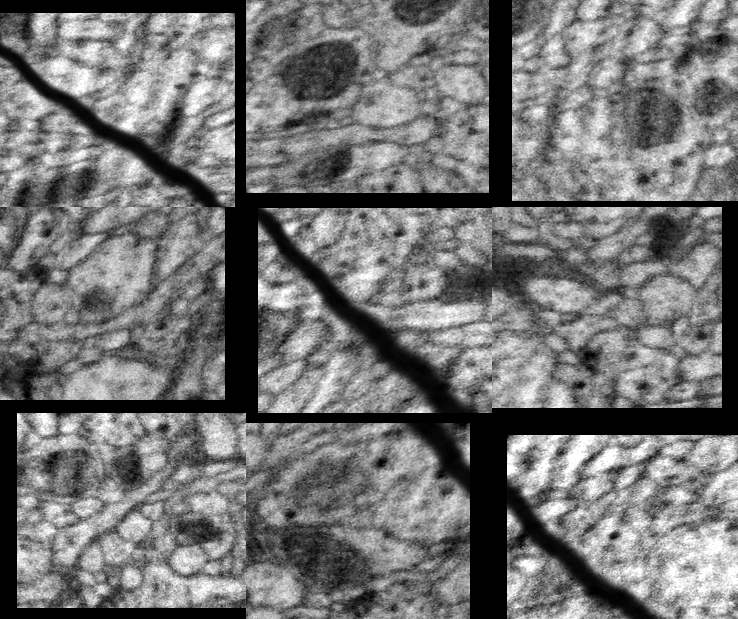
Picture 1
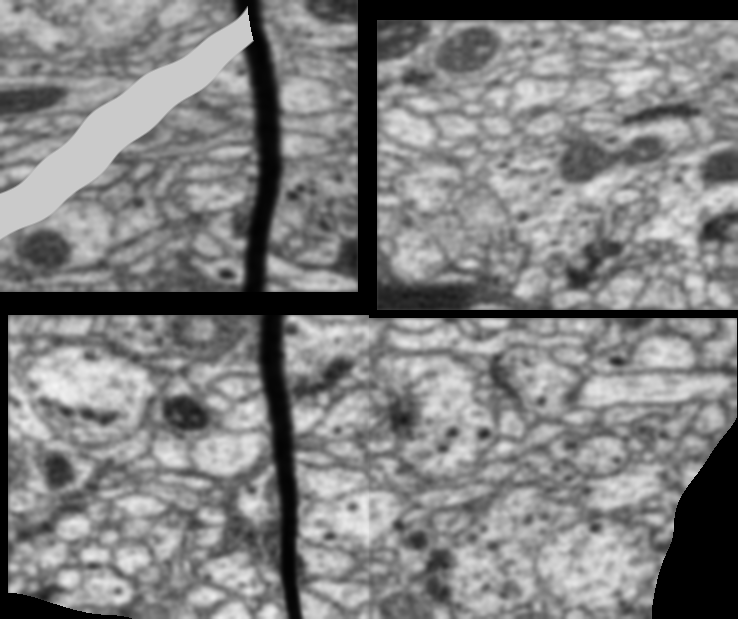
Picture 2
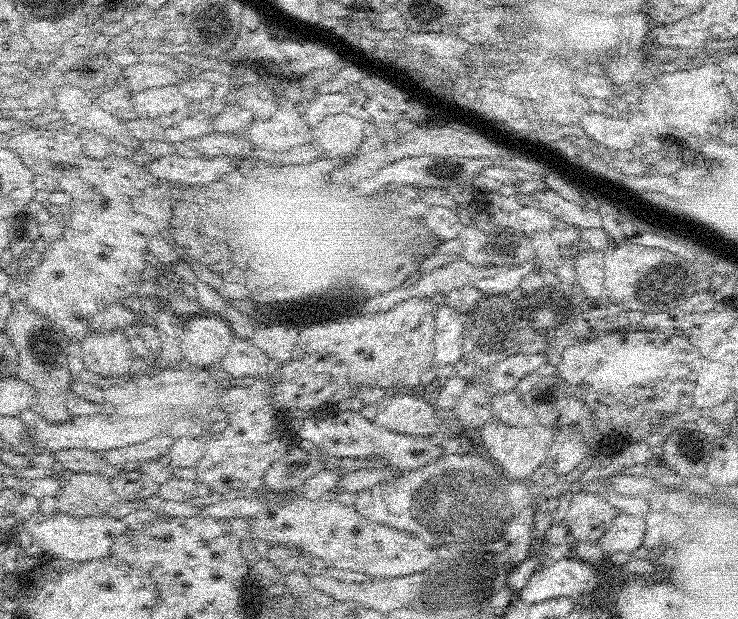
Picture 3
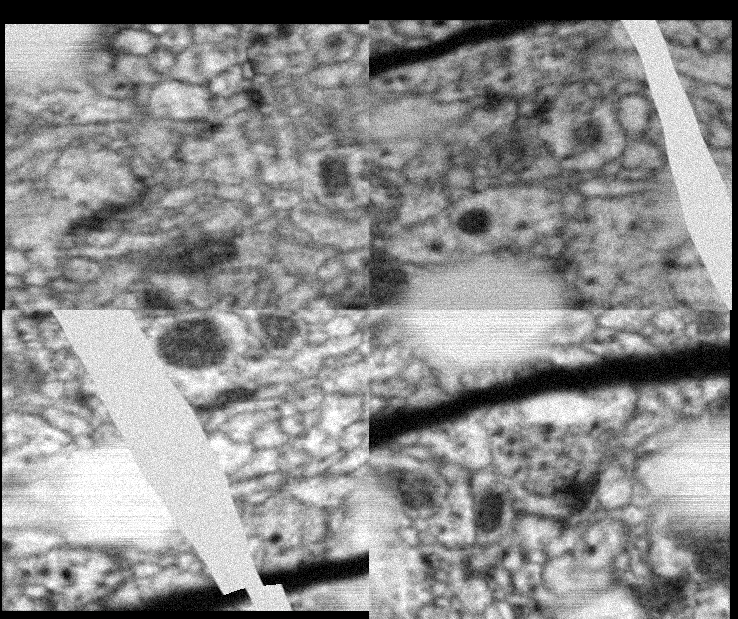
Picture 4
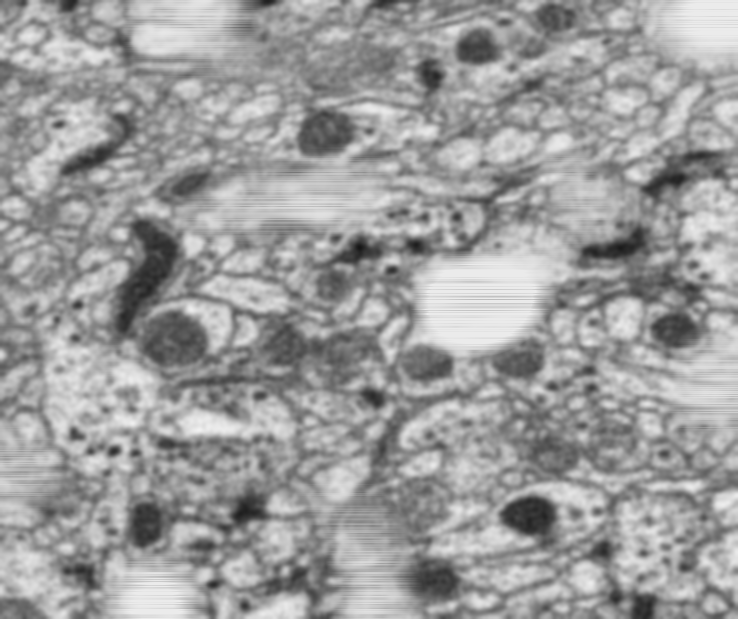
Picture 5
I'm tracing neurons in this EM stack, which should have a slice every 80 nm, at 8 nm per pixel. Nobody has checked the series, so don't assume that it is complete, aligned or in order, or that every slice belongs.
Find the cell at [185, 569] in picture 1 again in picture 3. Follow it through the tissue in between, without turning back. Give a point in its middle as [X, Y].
[622, 535]

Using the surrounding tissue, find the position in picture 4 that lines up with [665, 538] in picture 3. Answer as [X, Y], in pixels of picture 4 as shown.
[520, 594]

